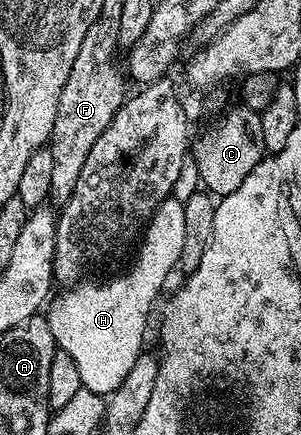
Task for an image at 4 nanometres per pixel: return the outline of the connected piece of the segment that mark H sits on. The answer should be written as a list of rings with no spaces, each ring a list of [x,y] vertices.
[[[170,198],[155,210],[155,214],[140,237],[141,249],[137,261],[129,272],[109,280],[106,284],[85,284],[78,282],[66,287],[57,301],[47,308],[47,319],[51,334],[60,351],[71,354],[79,370],[81,387],[95,394],[108,397],[131,374],[131,366],[143,355],[145,331],[149,328],[149,315],[161,287],[169,275],[180,265],[183,254],[184,233],[183,203]]]

